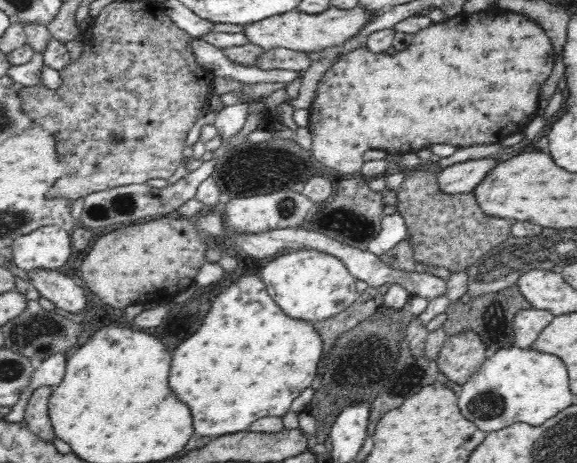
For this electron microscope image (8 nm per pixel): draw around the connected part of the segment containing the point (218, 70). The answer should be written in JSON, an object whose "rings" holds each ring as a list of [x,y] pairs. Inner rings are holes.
{"rings":[[[189,36],[189,47],[196,61],[210,70],[215,76],[235,79],[245,83],[290,83],[300,79],[305,71],[260,70],[256,66],[248,67],[228,59],[222,48],[214,46],[200,38]]]}

